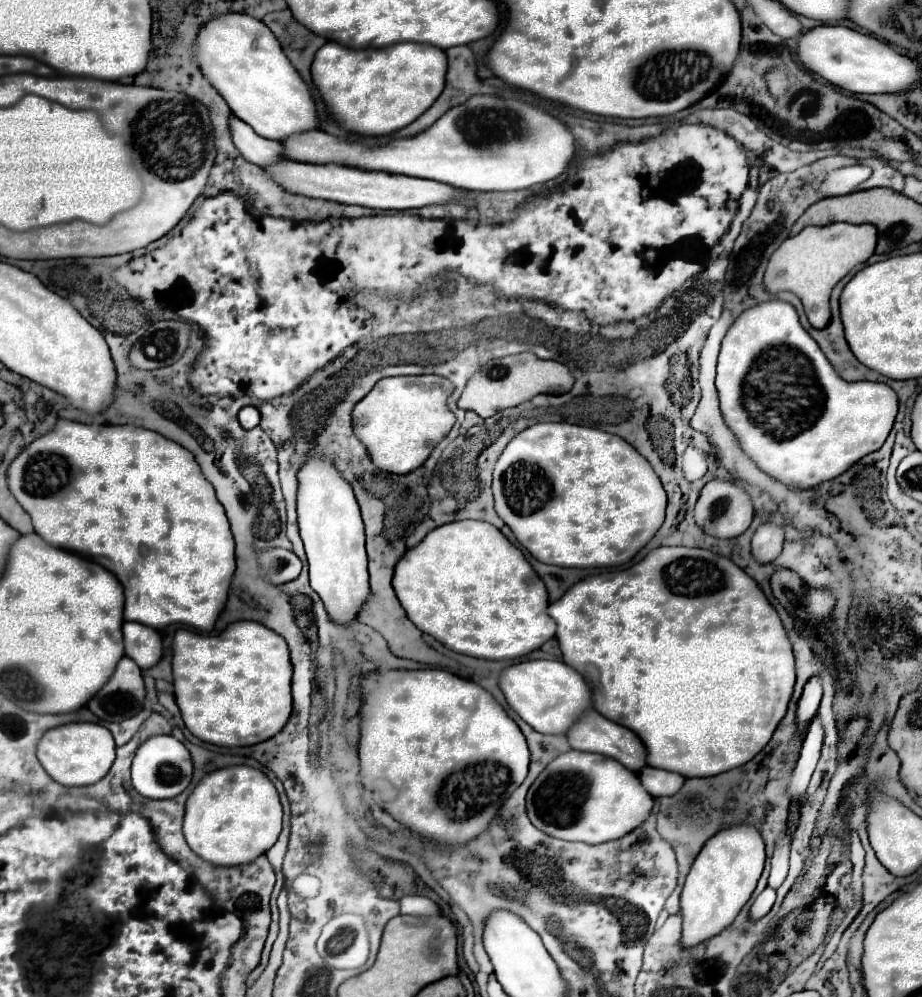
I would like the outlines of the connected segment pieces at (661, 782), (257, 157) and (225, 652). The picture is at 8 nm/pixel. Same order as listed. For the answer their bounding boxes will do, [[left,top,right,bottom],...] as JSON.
[[637,767,685,797],[229,115,283,167],[173,621,291,747]]

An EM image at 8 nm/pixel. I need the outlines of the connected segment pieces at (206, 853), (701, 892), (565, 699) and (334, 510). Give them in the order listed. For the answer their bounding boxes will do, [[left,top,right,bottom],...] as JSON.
[[183,765,281,865],[681,825,765,947],[499,661,591,735],[297,455,369,625]]

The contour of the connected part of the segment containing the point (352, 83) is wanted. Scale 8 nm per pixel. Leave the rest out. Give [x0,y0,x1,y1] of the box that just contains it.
[311,41,447,137]

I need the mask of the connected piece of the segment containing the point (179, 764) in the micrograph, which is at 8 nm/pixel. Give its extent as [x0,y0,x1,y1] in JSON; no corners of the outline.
[131,735,191,799]

